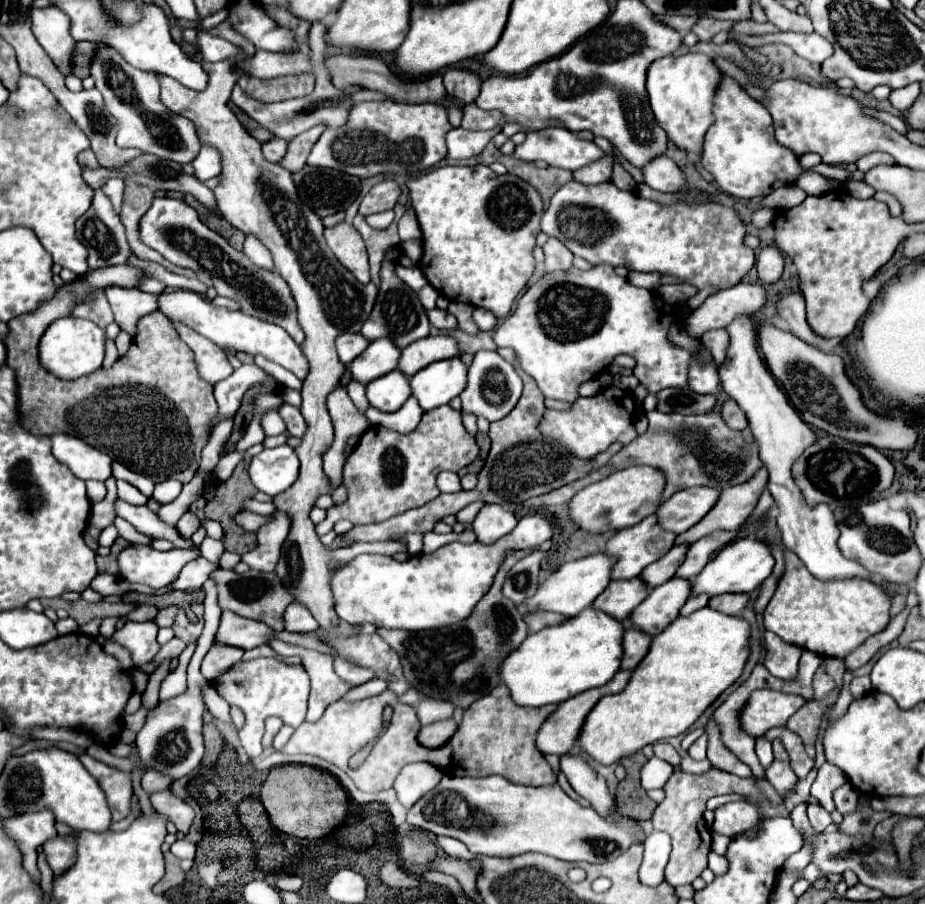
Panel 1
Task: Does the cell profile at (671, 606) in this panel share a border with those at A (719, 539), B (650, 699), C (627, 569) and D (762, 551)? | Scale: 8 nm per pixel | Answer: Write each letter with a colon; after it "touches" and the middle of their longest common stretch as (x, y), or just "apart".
A: touches (682, 578)
B: touches (665, 627)
C: apart
D: touches (690, 588)

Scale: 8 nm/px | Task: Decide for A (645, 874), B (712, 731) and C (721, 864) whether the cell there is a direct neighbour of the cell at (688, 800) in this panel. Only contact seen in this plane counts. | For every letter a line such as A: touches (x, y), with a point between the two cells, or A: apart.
A: touches (670, 848)
B: touches (731, 773)
C: touches (706, 858)

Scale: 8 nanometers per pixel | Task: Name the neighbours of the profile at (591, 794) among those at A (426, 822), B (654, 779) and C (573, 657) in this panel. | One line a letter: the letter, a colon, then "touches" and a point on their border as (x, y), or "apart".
A: touches (597, 812)
B: apart
C: apart

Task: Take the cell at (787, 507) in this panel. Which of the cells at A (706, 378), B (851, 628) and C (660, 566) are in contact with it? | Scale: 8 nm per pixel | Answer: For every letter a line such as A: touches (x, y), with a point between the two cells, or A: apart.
A: touches (718, 377)
B: touches (820, 578)
C: apart

